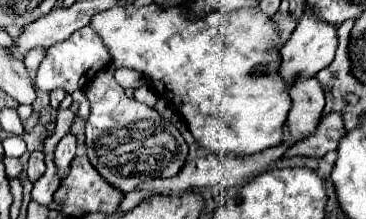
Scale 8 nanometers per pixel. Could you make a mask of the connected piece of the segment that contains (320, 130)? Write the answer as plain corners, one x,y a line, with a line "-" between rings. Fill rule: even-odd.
331,112
321,118
315,134
305,138
303,142
293,144
287,152
285,158
293,156
311,156
311,158
321,158
331,150
337,150
339,140
347,134
343,128
343,116
339,112

